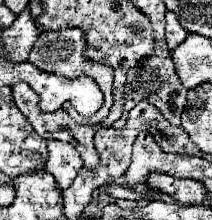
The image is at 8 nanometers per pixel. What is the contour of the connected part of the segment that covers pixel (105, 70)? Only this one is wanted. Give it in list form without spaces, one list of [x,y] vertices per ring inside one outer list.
[[[64,29],[64,31],[48,31],[48,33],[40,33],[32,51],[30,51],[30,63],[36,65],[38,69],[42,71],[48,71],[48,73],[58,73],[62,77],[80,77],[80,75],[86,75],[86,77],[92,77],[100,91],[104,93],[104,105],[102,109],[96,111],[94,117],[84,119],[80,115],[76,115],[76,119],[80,123],[90,123],[90,125],[98,125],[110,111],[112,107],[112,79],[114,79],[114,69],[110,65],[100,65],[100,63],[94,63],[94,61],[88,61],[84,57],[84,49],[86,49],[86,41],[84,41],[84,35],[82,35],[82,29]]]

